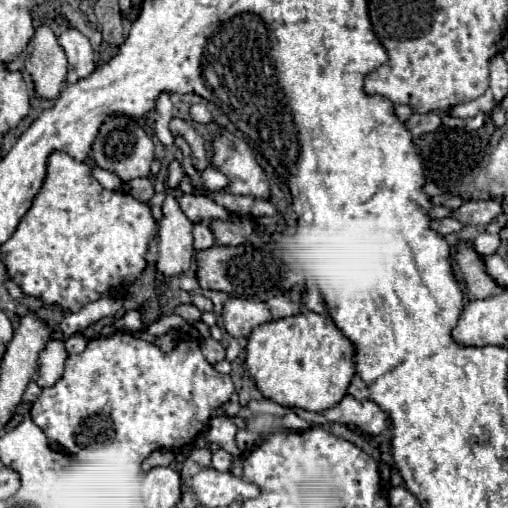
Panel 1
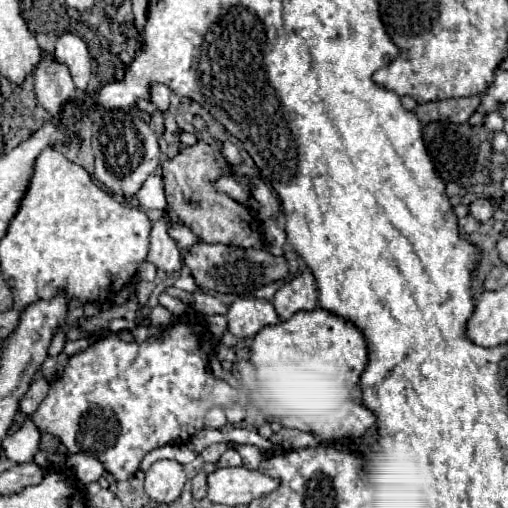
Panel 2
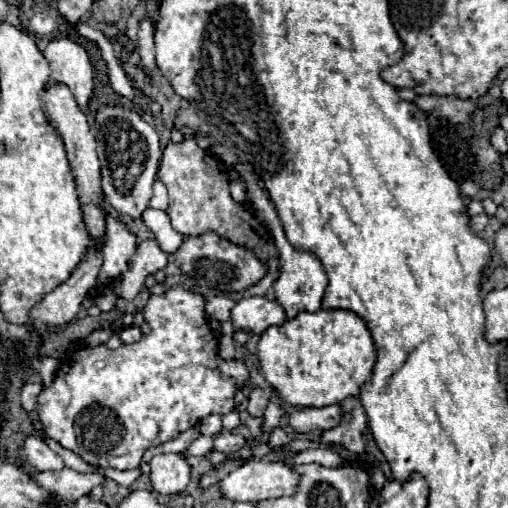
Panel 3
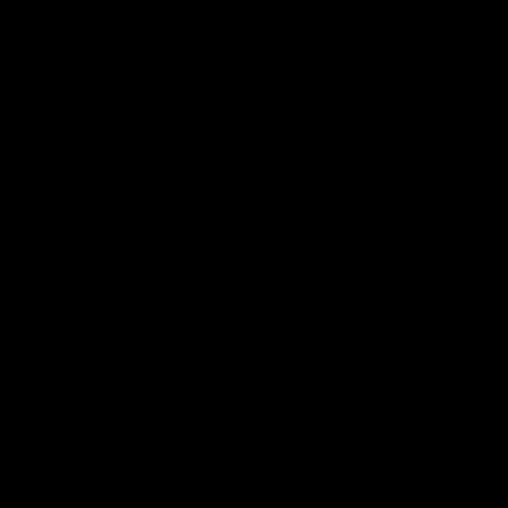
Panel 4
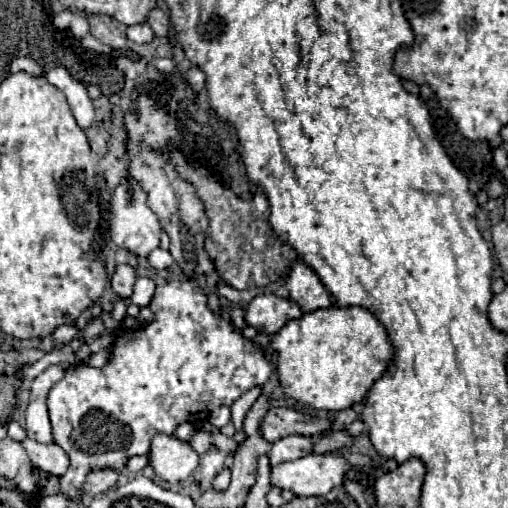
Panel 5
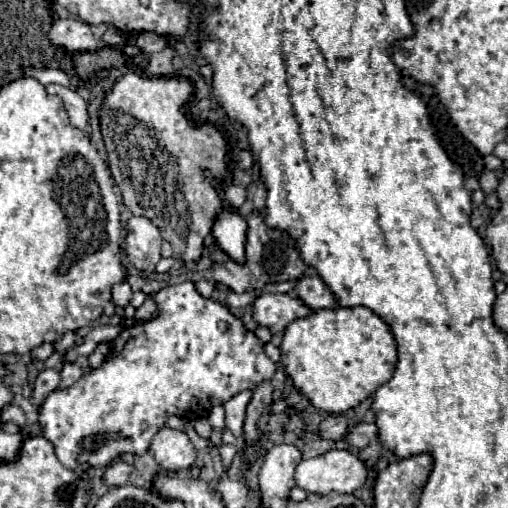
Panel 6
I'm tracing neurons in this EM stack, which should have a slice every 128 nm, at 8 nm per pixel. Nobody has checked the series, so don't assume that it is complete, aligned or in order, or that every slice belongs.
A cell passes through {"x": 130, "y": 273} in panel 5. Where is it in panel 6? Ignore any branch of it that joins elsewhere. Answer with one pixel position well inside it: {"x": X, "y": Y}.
{"x": 122, "y": 294}

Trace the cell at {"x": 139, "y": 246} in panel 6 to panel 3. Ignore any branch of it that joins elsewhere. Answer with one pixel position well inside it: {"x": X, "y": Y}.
{"x": 130, "y": 150}

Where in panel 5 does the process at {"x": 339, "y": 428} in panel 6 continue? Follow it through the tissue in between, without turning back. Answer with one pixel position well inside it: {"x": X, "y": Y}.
{"x": 280, "y": 423}

